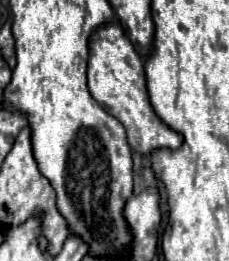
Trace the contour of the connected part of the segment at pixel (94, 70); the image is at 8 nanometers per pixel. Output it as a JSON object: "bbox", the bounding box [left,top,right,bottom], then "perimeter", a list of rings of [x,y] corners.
{"bbox":[88,22,182,156],"perimeter":[[[116,22],[102,26],[90,40],[90,62],[88,62],[88,88],[94,100],[126,128],[128,144],[142,156],[150,156],[154,148],[176,150],[182,146],[182,134],[166,126],[154,112],[144,76],[144,62],[136,54],[134,46],[124,38],[124,32]]]}

